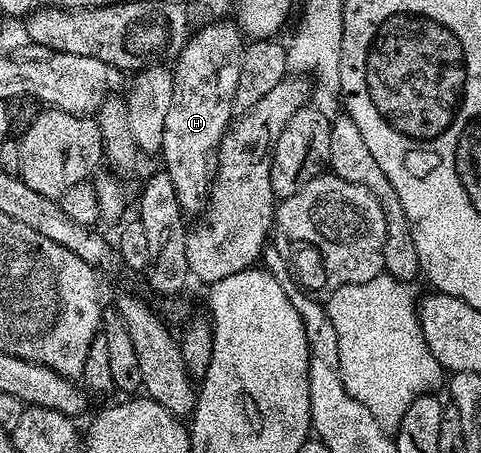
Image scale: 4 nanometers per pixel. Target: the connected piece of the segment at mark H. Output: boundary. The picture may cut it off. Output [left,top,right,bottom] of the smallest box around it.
[160,19,244,215]

